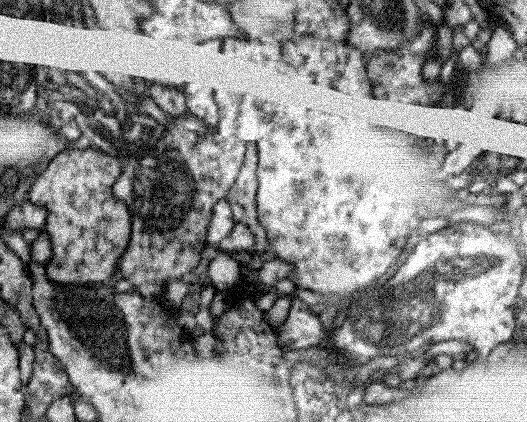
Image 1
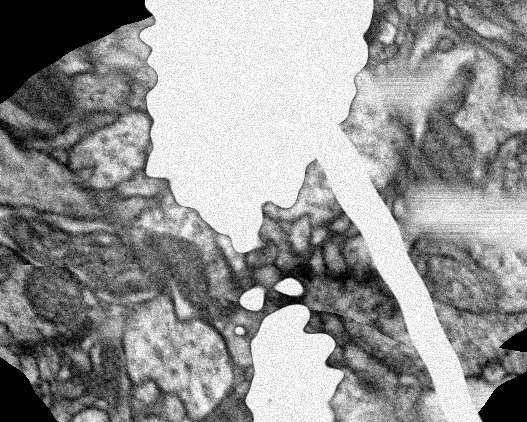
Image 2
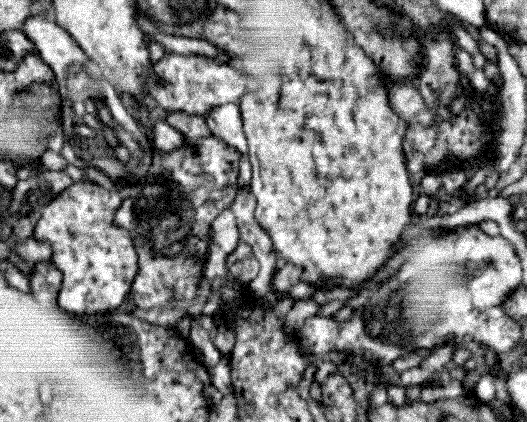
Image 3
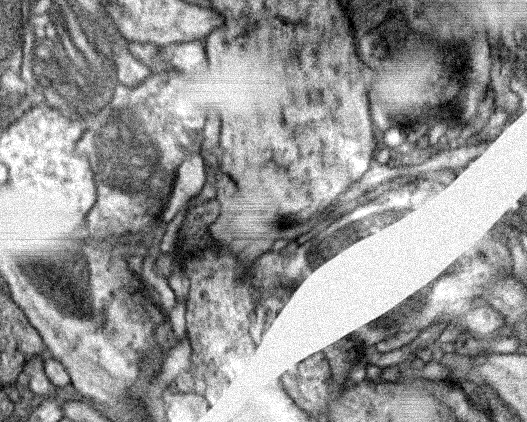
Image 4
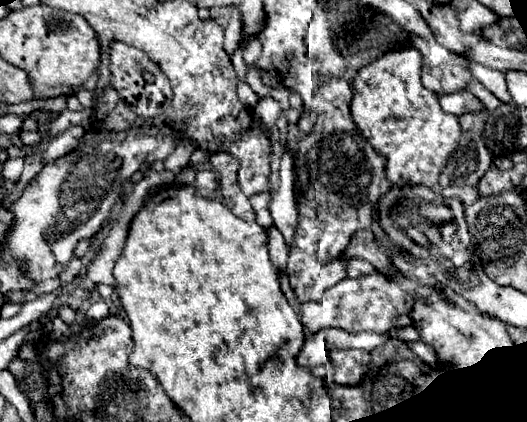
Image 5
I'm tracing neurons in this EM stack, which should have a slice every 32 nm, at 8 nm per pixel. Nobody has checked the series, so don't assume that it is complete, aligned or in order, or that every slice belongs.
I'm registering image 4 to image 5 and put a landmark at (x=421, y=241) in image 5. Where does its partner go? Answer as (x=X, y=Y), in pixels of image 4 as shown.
(x=72, y=50)

